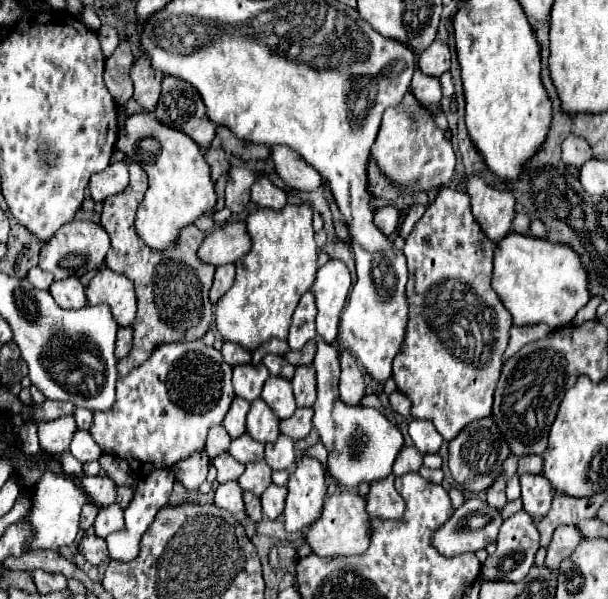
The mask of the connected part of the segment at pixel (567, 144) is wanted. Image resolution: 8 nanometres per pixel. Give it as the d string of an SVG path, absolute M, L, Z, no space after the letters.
M570 134L570 136L562 142L562 162L564 162L566 166L580 168L580 166L584 166L590 158L592 158L590 146L586 146L586 142L582 142L582 138Z

